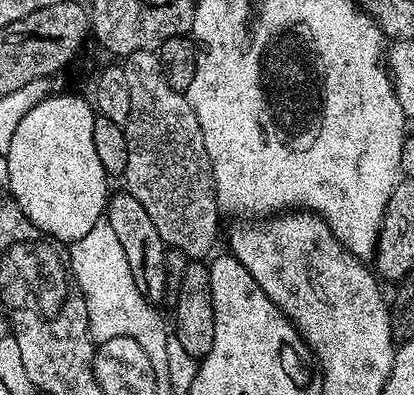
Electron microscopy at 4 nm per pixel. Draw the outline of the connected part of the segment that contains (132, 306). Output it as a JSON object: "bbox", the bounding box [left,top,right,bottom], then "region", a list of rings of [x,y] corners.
{"bbox":[67,219,169,378],"region":[[[100,219],[86,238],[71,241],[67,253],[72,277],[84,295],[88,332],[93,341],[101,344],[110,338],[134,338],[134,342],[146,350],[146,358],[150,358],[157,378],[164,378],[168,372],[169,329],[168,332],[164,329],[163,318],[152,309],[155,307],[148,297],[138,290],[130,262],[126,262],[126,250],[122,250],[122,242],[118,242],[118,234],[114,234],[107,219]]]}

